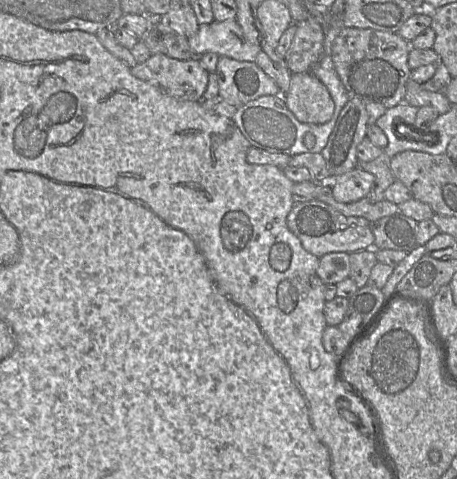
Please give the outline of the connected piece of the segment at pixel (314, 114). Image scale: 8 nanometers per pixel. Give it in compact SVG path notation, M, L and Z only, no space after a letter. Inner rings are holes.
M312 73L292 74L283 98L287 108L301 123L324 124L334 113L335 104L328 89Z

